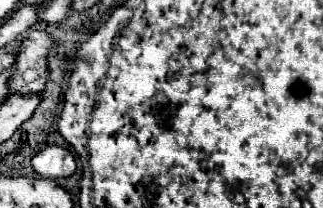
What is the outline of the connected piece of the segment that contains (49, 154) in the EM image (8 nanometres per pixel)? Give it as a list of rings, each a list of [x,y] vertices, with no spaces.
[[[50,144],[32,158],[32,166],[40,176],[50,180],[68,178],[76,170],[76,158],[68,148]]]

